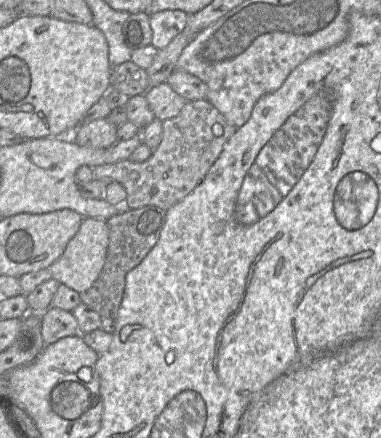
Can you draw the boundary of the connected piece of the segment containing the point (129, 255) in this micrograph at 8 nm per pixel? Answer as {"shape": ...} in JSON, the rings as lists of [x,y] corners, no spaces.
{"shape":[[[148,205],[140,208],[128,208],[107,219],[109,244],[105,264],[92,286],[80,293],[82,303],[88,305],[103,318],[116,319],[123,299],[126,275],[139,265],[161,236],[166,222],[166,210]]]}

